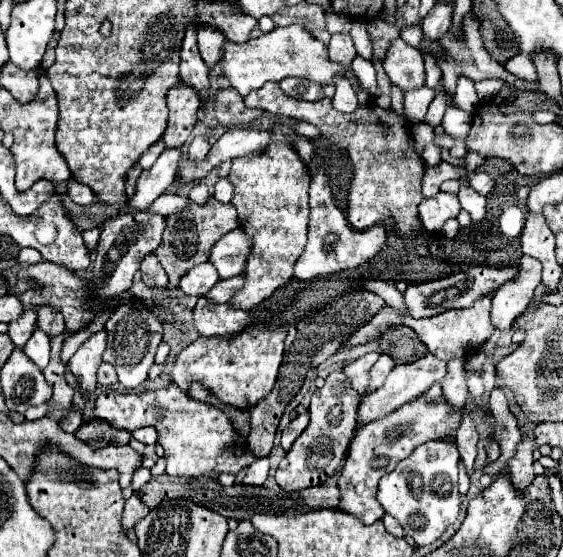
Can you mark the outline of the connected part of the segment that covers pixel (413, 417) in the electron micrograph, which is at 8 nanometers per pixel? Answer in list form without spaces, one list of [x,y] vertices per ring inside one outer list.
[[[415,398],[413,402],[407,402],[403,408],[391,412],[391,416],[383,416],[359,428],[355,432],[355,438],[351,440],[343,472],[339,476],[339,510],[359,518],[363,524],[377,522],[385,514],[375,498],[377,482],[385,474],[389,474],[405,456],[409,456],[419,444],[427,440],[445,440],[449,436],[455,438],[459,424],[461,414],[453,412],[443,398],[439,398],[439,404],[429,404],[423,398]]]

